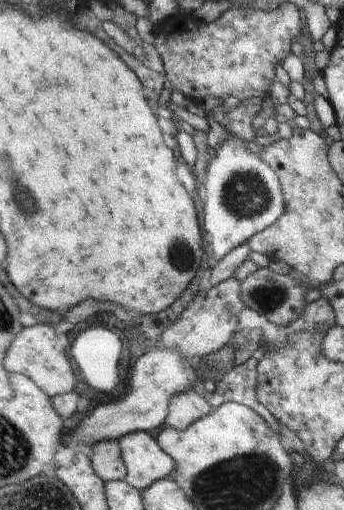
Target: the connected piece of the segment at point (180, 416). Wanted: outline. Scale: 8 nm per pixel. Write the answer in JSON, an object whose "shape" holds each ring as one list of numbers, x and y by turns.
{"shape":[[196,388,185,390,184,393,178,393,170,400,168,406,168,418,165,421,167,427,178,430,188,429,194,421,202,417,208,417,212,412,209,401,204,397,198,396]]}

